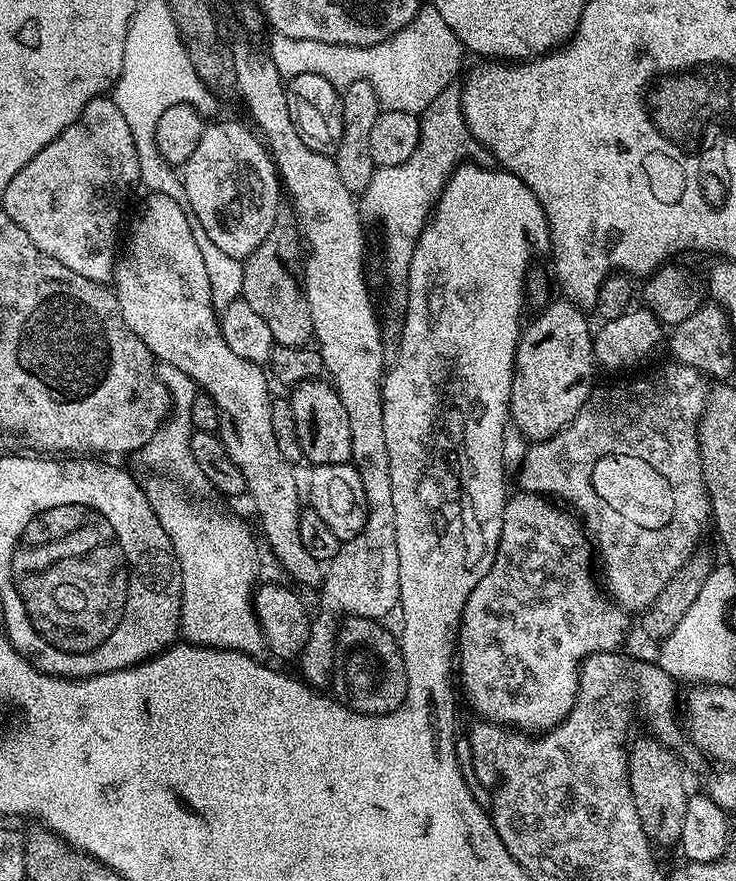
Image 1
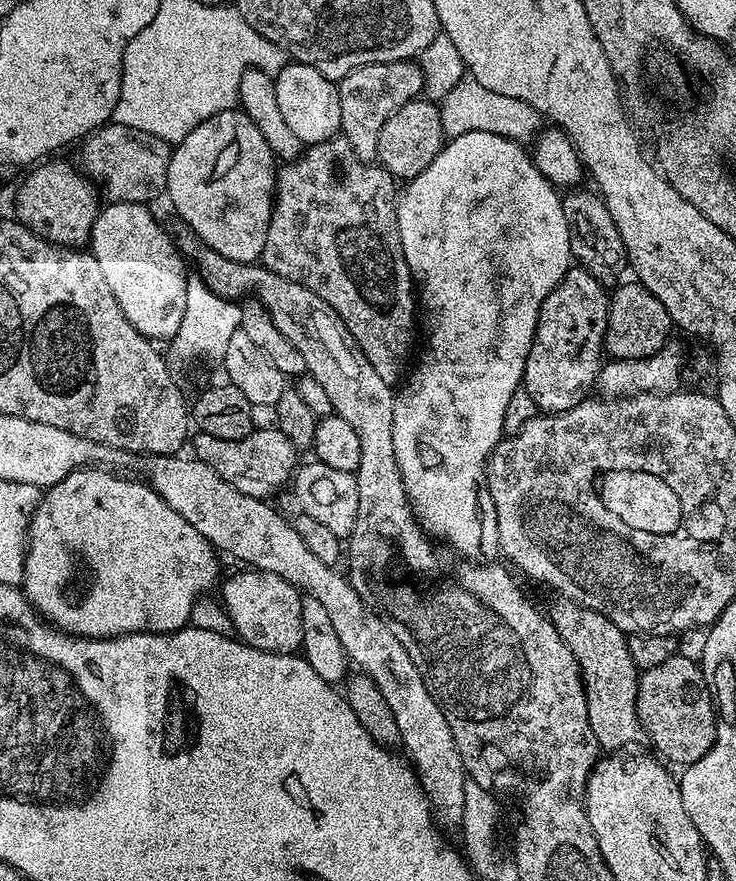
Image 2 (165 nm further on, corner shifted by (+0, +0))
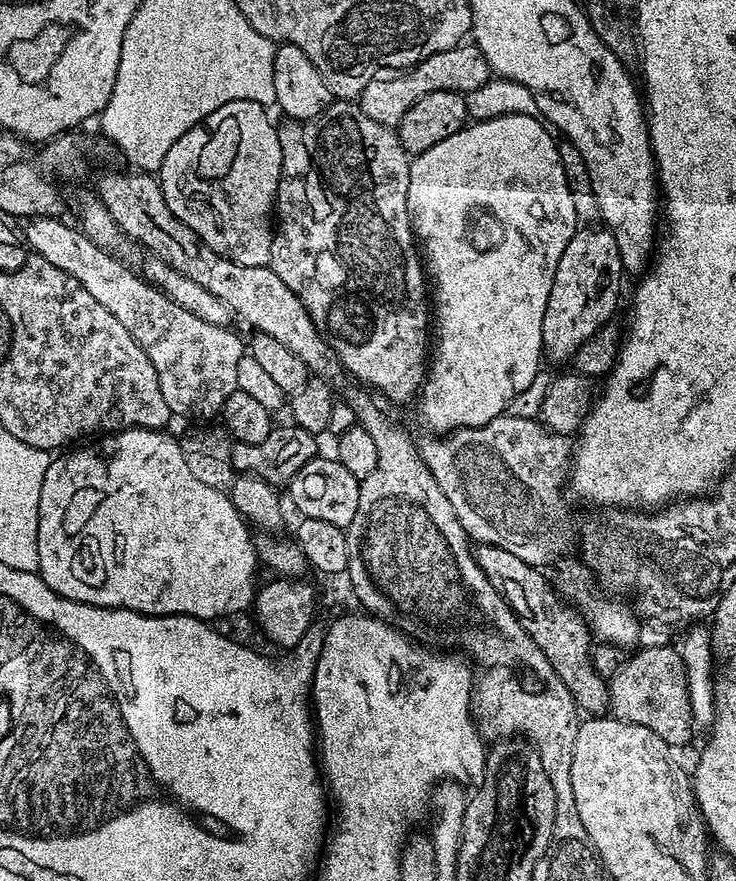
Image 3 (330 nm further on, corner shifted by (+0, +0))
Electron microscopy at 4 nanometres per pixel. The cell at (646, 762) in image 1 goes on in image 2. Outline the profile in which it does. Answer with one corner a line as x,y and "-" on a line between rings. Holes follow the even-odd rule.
561,596
556,598
548,612
562,642
570,646
580,667
586,694
586,714
596,743
608,754
631,749
628,748
631,744
642,740
642,729
636,705
640,672
628,649
629,637
621,628
614,626
610,618

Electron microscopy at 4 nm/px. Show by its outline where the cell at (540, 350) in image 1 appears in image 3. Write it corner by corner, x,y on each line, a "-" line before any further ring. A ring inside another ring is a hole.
584,226
575,232
570,242
566,242
562,258
558,258
554,286
550,286
550,298
542,318
542,342
547,359
556,364
571,361
576,351
613,319
620,300
620,279
625,276
618,242
614,242
612,232
603,226

